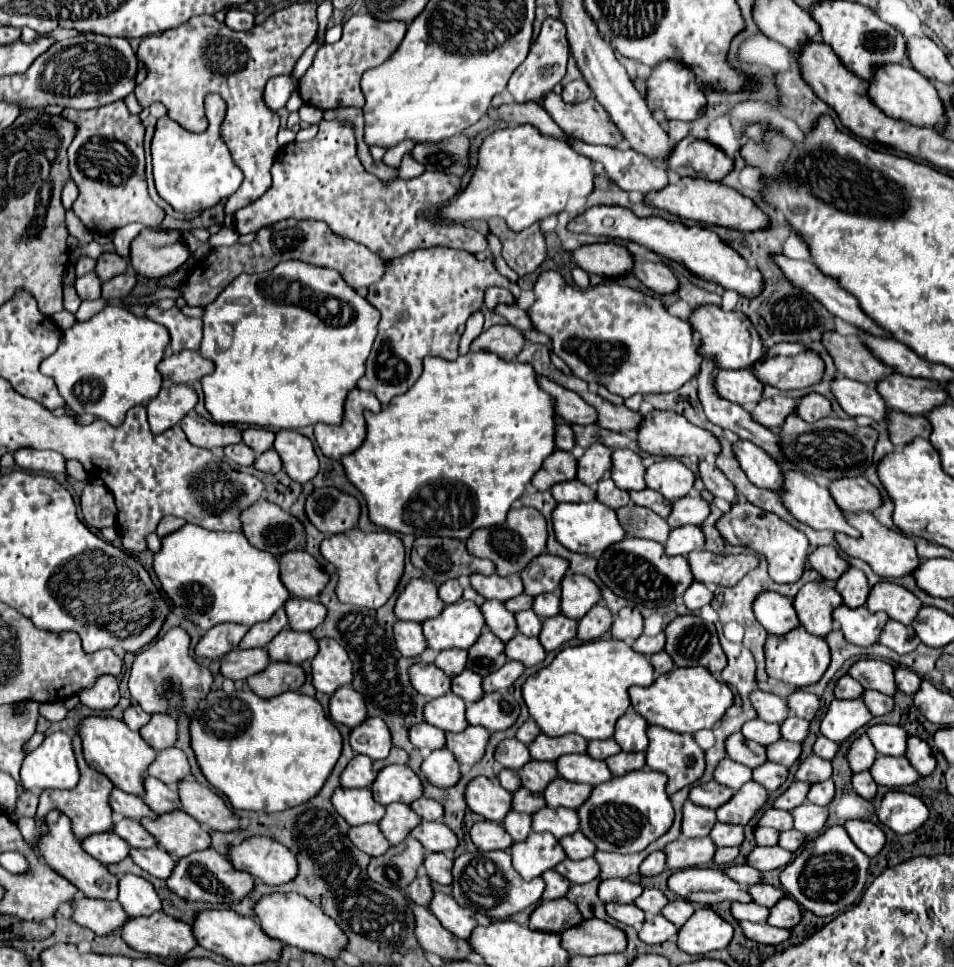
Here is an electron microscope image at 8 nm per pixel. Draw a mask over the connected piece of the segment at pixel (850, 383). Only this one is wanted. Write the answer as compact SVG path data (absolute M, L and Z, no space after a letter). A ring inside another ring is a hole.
M837 378L833 380L831 388L841 408L851 418L869 416L875 422L887 422L889 408L873 384L861 384L849 378Z

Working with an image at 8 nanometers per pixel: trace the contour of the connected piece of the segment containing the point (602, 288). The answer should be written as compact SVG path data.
M555 270L541 272L533 292L535 302L527 310L533 328L551 338L553 352L585 382L597 382L623 398L633 394L667 394L695 378L701 368L703 356L699 354L699 344L693 340L691 324L671 316L659 298L651 298L639 290L619 284L599 284L579 290L569 286Z

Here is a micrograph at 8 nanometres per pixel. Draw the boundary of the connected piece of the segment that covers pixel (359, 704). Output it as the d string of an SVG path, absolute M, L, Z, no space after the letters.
M351 686L339 688L333 696L331 696L331 706L329 706L331 718L339 724L345 724L349 728L355 728L359 724L365 722L367 718L367 708L365 708L365 700L363 696L353 690Z

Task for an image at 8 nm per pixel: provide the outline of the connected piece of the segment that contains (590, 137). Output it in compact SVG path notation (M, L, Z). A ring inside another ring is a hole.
M549 92L549 96L543 100L543 108L565 134L575 134L587 144L617 148L621 142L625 142L619 128L611 122L609 114L605 108L601 108L601 104L597 104L595 98L573 106L565 104L555 92Z

